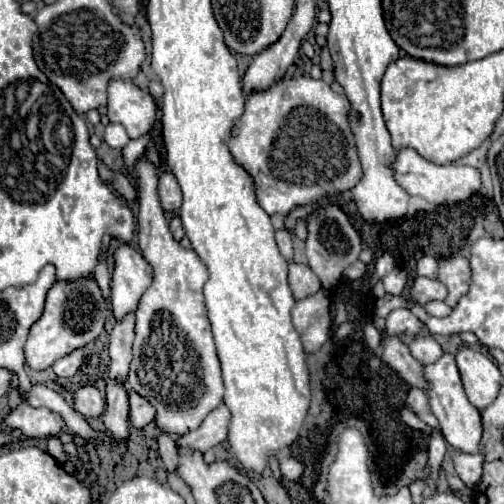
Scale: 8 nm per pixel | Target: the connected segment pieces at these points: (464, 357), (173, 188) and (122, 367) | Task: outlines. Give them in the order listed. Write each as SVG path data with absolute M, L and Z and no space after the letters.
M459 346L455 362L469 402L477 410L487 408L497 398L497 388L501 388L503 382L497 364L481 350L473 350L469 346Z
M171 172L159 174L159 200L163 210L167 212L175 212L181 208L181 188Z
M125 316L123 322L117 322L111 332L111 344L109 344L109 380L111 382L123 382L127 384L127 372L131 364L131 346L135 338L135 316Z

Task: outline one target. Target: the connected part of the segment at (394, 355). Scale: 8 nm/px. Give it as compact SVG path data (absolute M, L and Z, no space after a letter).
M383 336L381 340L381 358L387 362L409 386L417 386L421 390L427 390L423 368L421 364L411 356L405 340L401 336Z

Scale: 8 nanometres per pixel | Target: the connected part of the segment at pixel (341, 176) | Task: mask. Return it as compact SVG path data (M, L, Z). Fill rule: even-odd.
M303 74L279 78L267 90L253 90L247 94L245 112L235 122L229 138L229 150L233 158L255 178L257 202L269 216L287 216L297 206L325 202L329 198L337 200L343 192L357 186L363 176L363 168L357 156L353 132L349 130L349 110L351 104L343 94L333 92L323 80L313 80Z

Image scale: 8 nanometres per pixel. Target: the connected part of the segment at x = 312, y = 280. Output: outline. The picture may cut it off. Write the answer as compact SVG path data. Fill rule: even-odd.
M289 262L289 286L295 298L307 298L317 292L317 288L321 288L321 282L307 264Z

